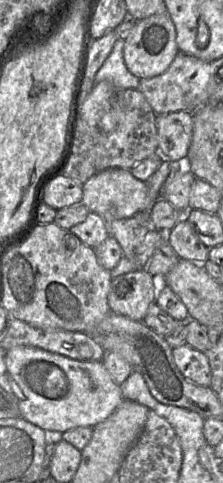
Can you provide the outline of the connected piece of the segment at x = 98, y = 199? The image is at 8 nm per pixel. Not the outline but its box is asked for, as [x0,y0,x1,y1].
[82,168,154,220]

